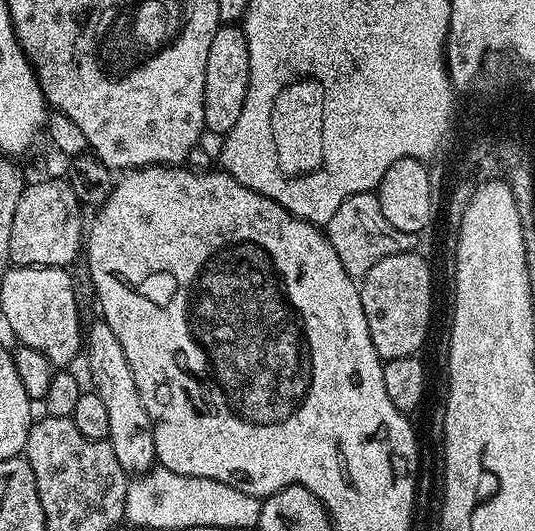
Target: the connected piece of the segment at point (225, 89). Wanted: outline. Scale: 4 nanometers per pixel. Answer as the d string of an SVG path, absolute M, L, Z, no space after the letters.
M219 24L212 47L208 50L208 67L204 75L204 126L217 135L232 131L248 91L250 64L248 63L248 39L245 28Z

